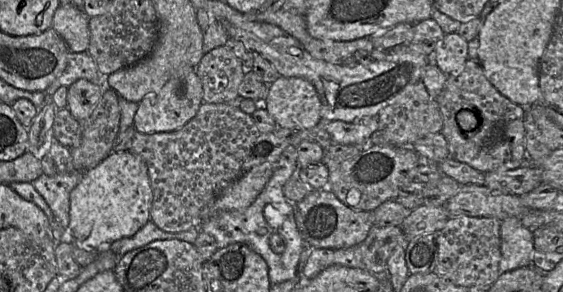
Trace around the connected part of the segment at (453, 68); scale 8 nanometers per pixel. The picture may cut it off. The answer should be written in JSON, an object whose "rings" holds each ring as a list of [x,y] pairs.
{"rings":[[[458,33],[445,34],[432,56],[432,61],[447,75],[457,73],[468,59],[468,42]]]}

